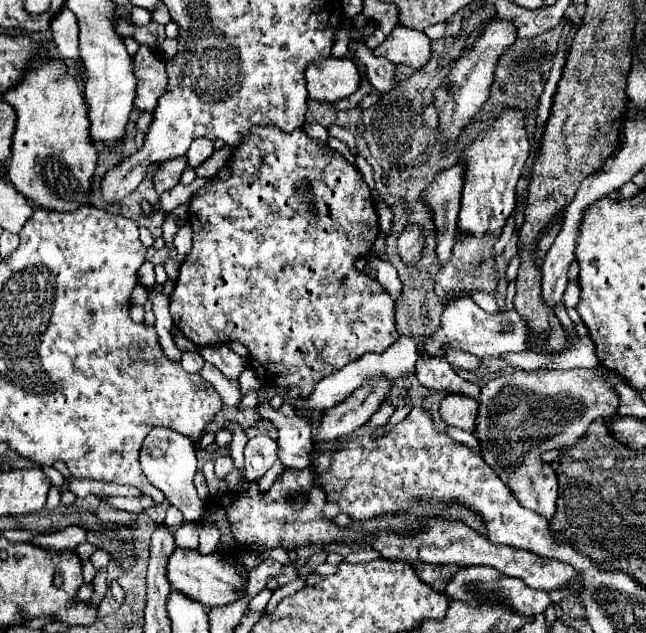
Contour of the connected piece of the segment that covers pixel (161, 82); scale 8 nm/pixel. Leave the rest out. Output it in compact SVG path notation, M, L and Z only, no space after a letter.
M139 50L135 60L135 76L139 80L137 84L137 96L135 106L143 112L155 110L155 102L167 88L167 74L165 74L165 60L161 54L153 50Z

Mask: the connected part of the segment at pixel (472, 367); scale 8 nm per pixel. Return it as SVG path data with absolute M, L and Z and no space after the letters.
M443 348L443 356L447 358L447 362L451 366L457 366L457 368L463 368L463 370L469 370L469 372L475 372L479 368L479 360L471 354L465 354L465 352L459 352L459 350L453 350L453 348Z

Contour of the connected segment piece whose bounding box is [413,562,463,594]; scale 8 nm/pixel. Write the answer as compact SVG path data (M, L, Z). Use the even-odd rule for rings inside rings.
M415 562L413 564L417 576L431 588L435 588L437 592L445 594L445 586L451 580L451 576L455 576L455 572L459 572L463 566L457 564L423 564L423 562Z

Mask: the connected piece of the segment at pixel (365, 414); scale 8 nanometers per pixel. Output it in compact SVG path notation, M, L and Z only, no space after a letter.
M375 380L375 384L363 384L343 404L329 408L319 426L319 438L323 442L337 440L357 428L361 428L383 404L393 380Z

